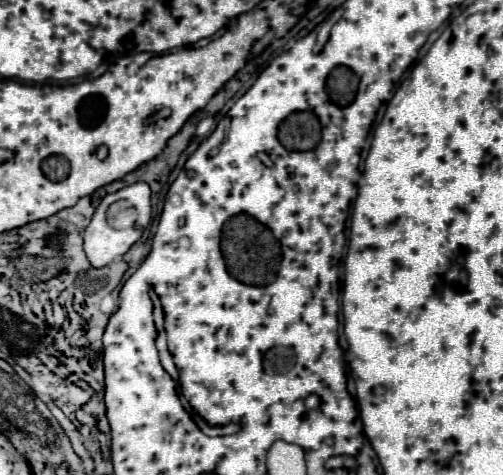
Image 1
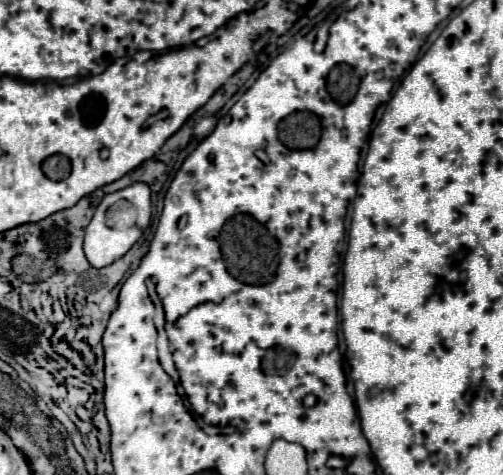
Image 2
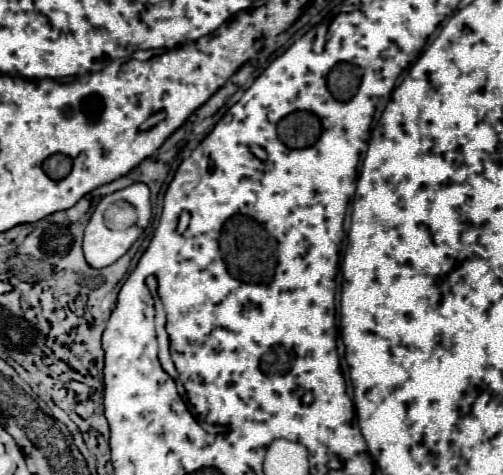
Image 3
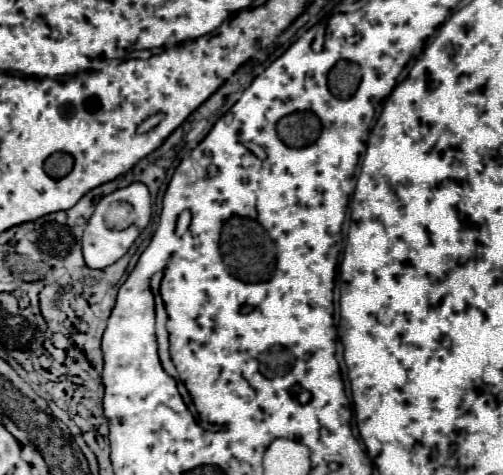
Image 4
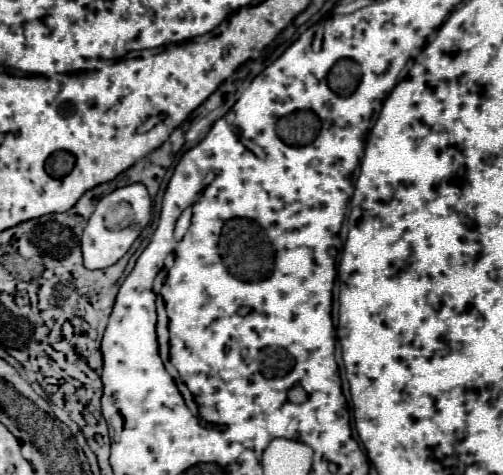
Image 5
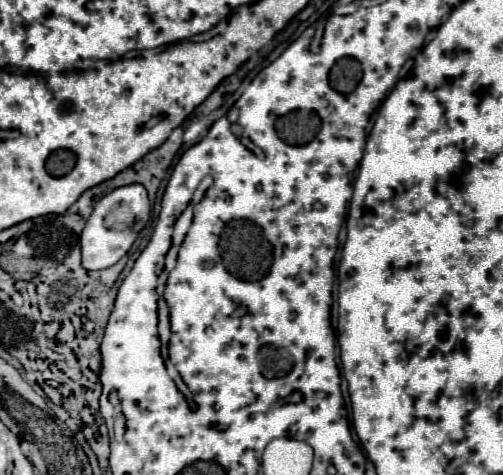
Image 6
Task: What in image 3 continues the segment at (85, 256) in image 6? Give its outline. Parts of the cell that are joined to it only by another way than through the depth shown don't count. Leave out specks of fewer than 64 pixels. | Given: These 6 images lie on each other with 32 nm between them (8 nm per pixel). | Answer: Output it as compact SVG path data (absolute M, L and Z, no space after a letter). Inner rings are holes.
M136 182L124 190L118 190L114 194L108 194L100 200L100 204L96 206L86 232L84 232L84 256L86 262L92 268L106 268L112 262L116 262L118 258L122 258L130 246L140 238L144 226L148 226L150 220L150 190L146 184Z

